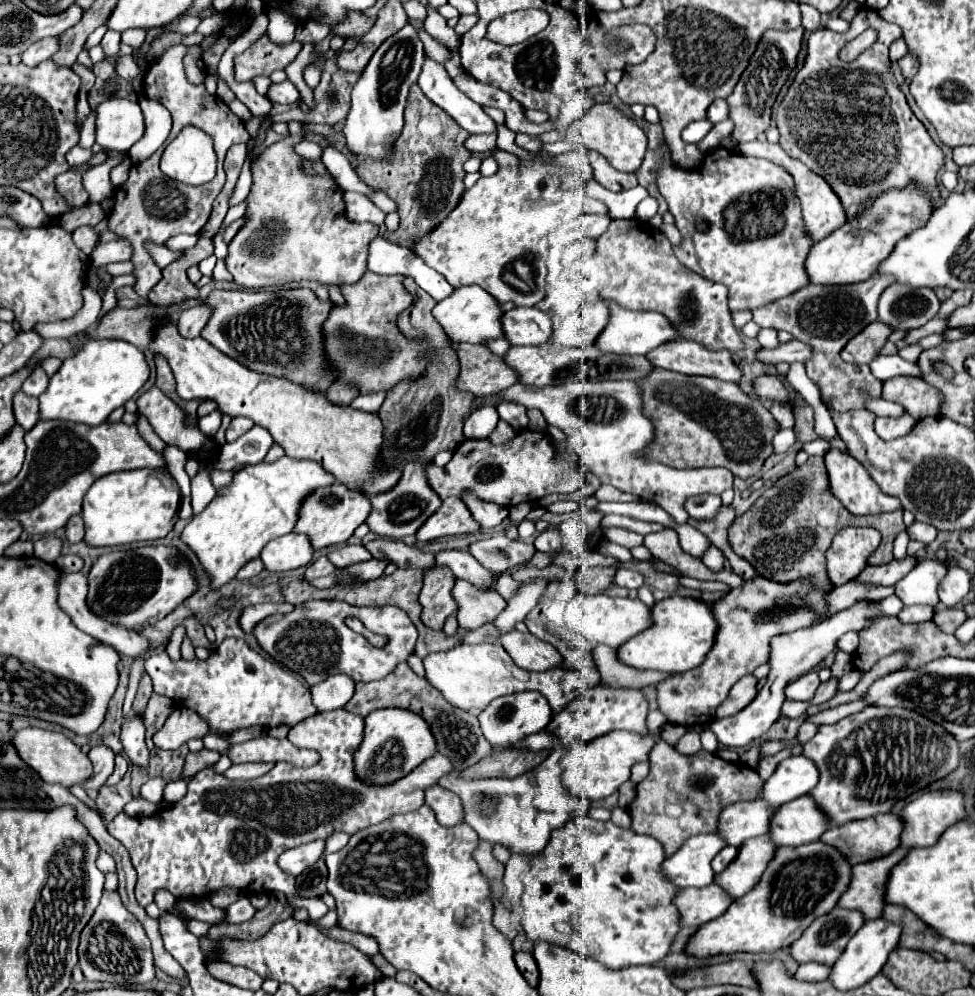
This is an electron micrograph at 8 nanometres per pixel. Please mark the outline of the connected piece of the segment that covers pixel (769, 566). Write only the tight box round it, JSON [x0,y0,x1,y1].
[729,457,905,591]

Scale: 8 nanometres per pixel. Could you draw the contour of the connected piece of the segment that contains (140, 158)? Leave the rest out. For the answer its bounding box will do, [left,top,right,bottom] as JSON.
[129,97,171,163]

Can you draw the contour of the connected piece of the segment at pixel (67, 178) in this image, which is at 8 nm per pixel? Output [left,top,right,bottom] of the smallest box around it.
[55,171,89,207]

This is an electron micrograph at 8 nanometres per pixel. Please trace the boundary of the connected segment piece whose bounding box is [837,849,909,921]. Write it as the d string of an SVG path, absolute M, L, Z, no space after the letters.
M895 849L887 857L851 867L851 883L847 885L837 905L843 909L861 911L865 921L877 919L885 907L885 879L893 865L897 865L901 857L907 855L907 851L909 849Z

